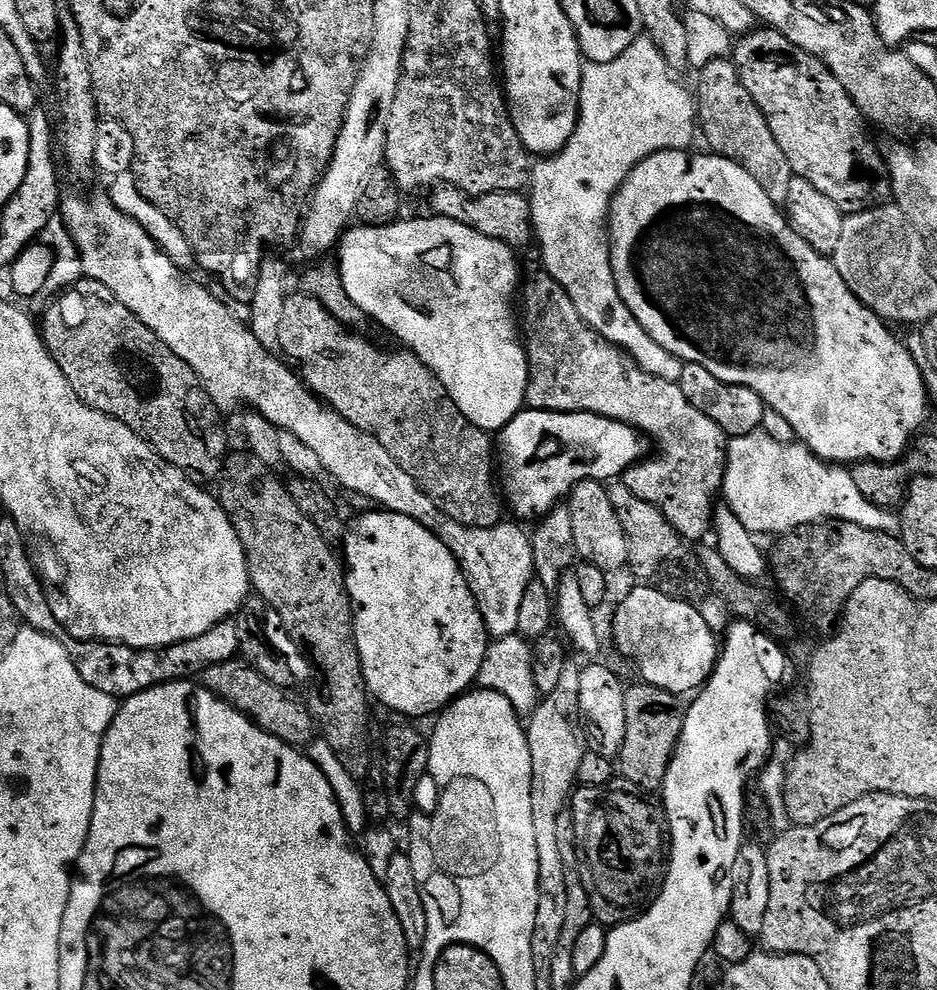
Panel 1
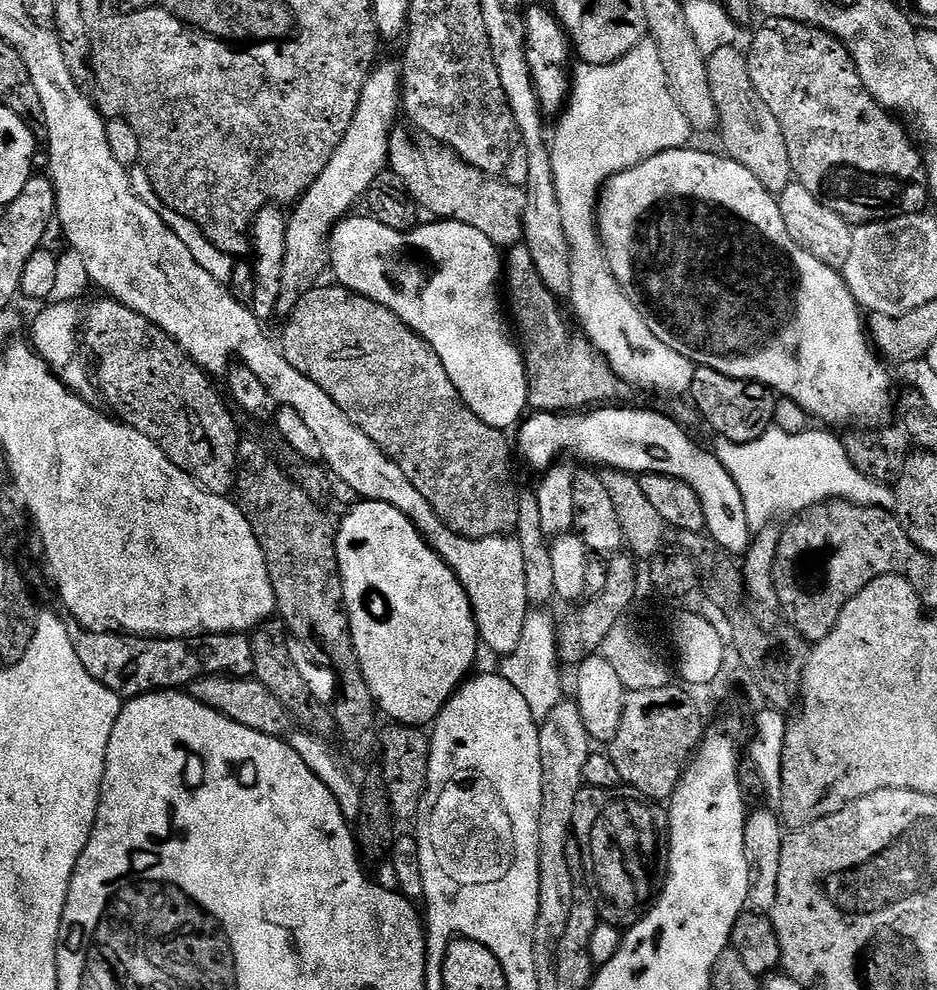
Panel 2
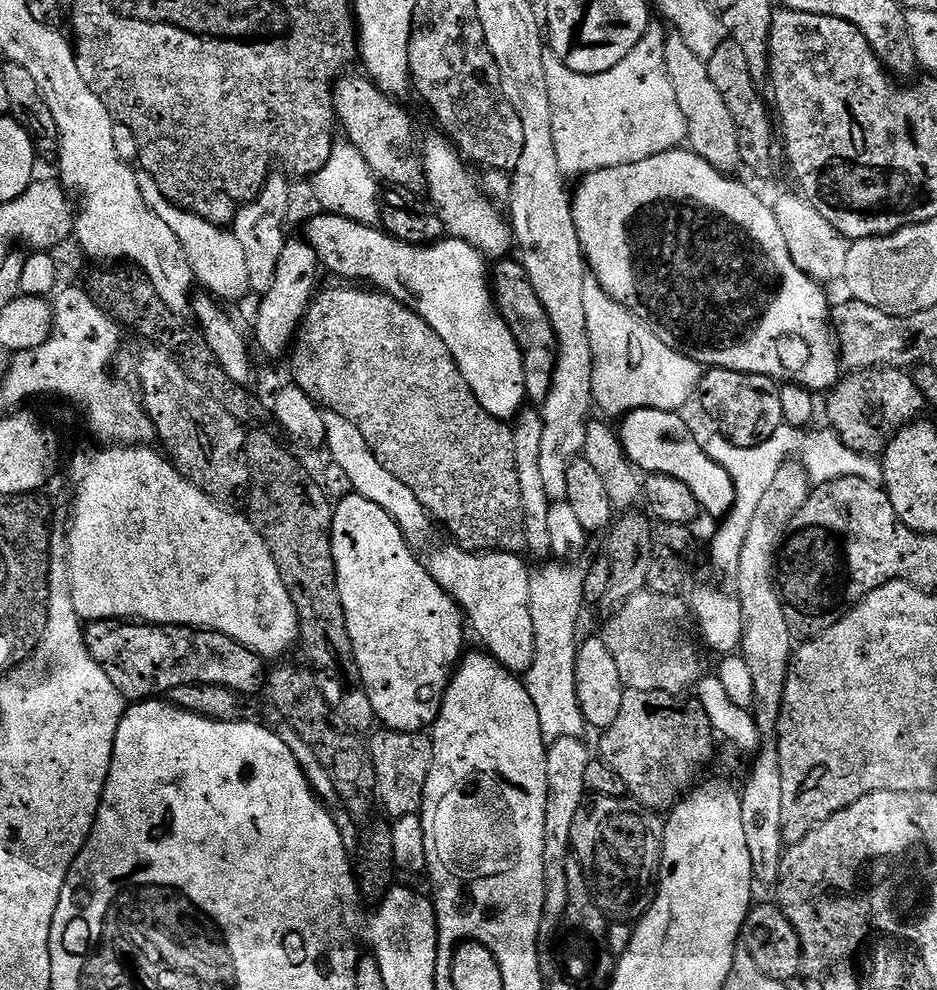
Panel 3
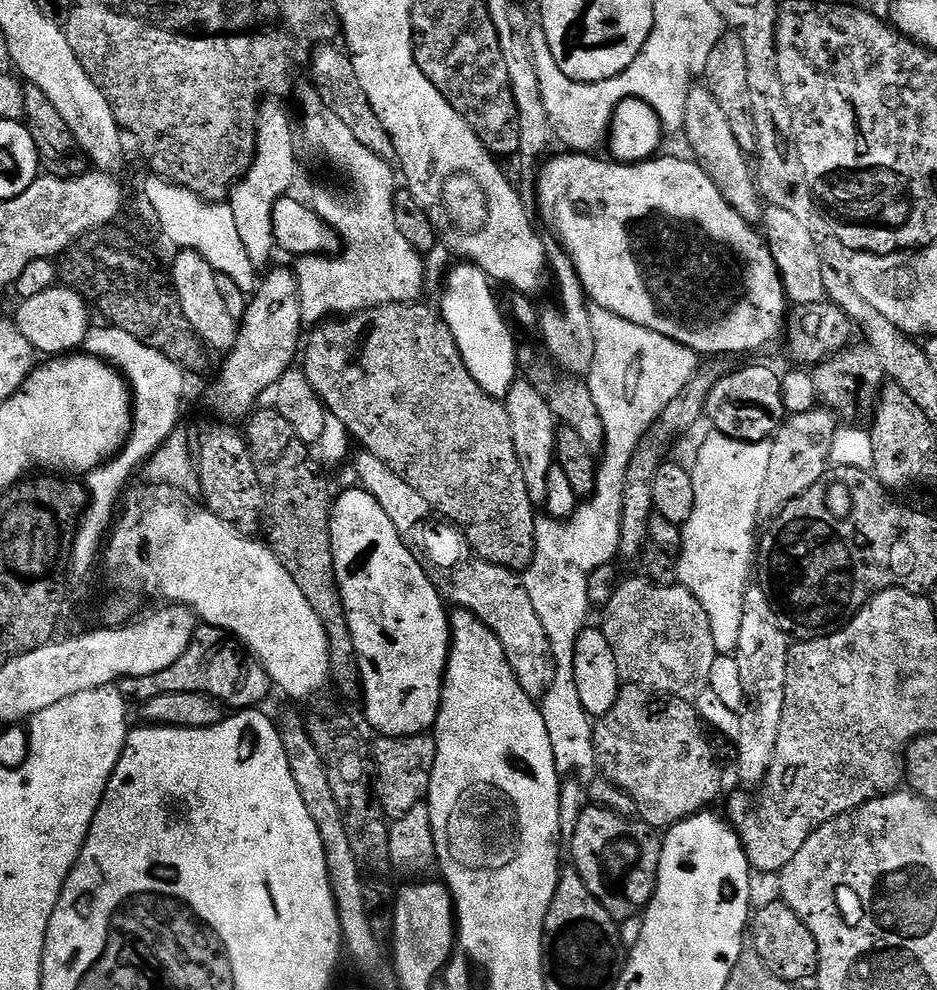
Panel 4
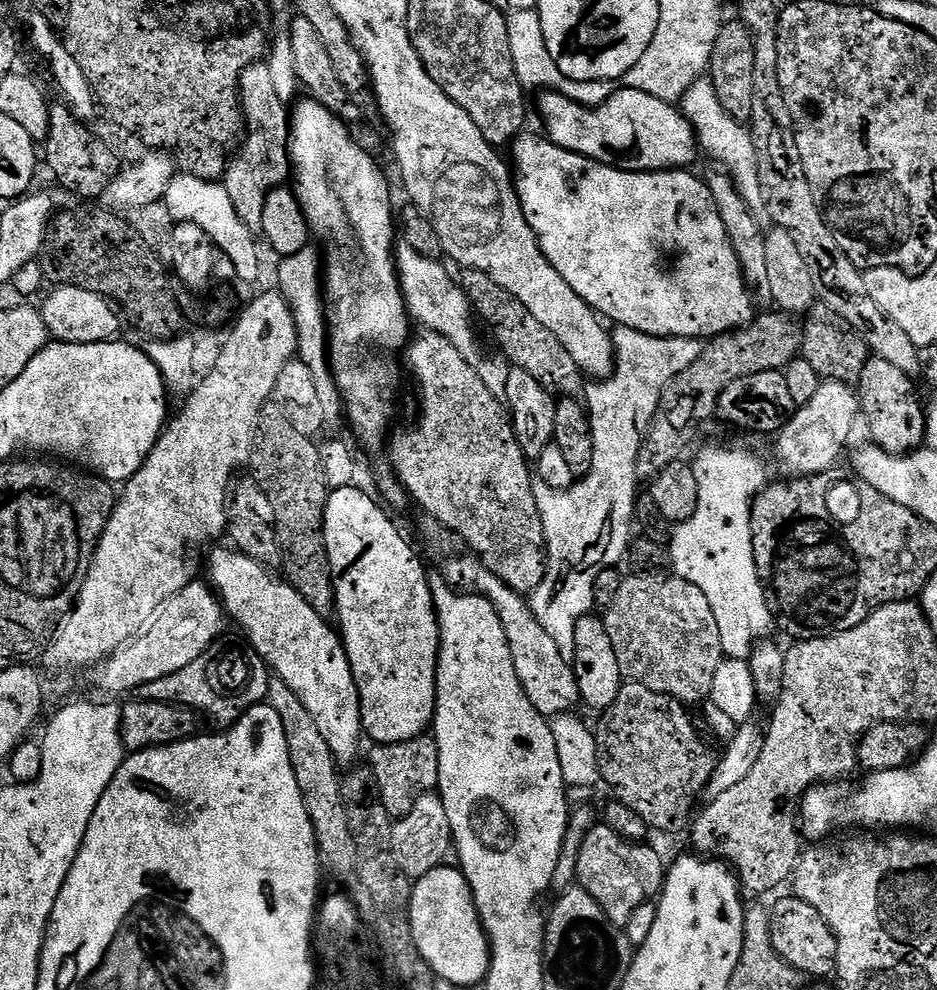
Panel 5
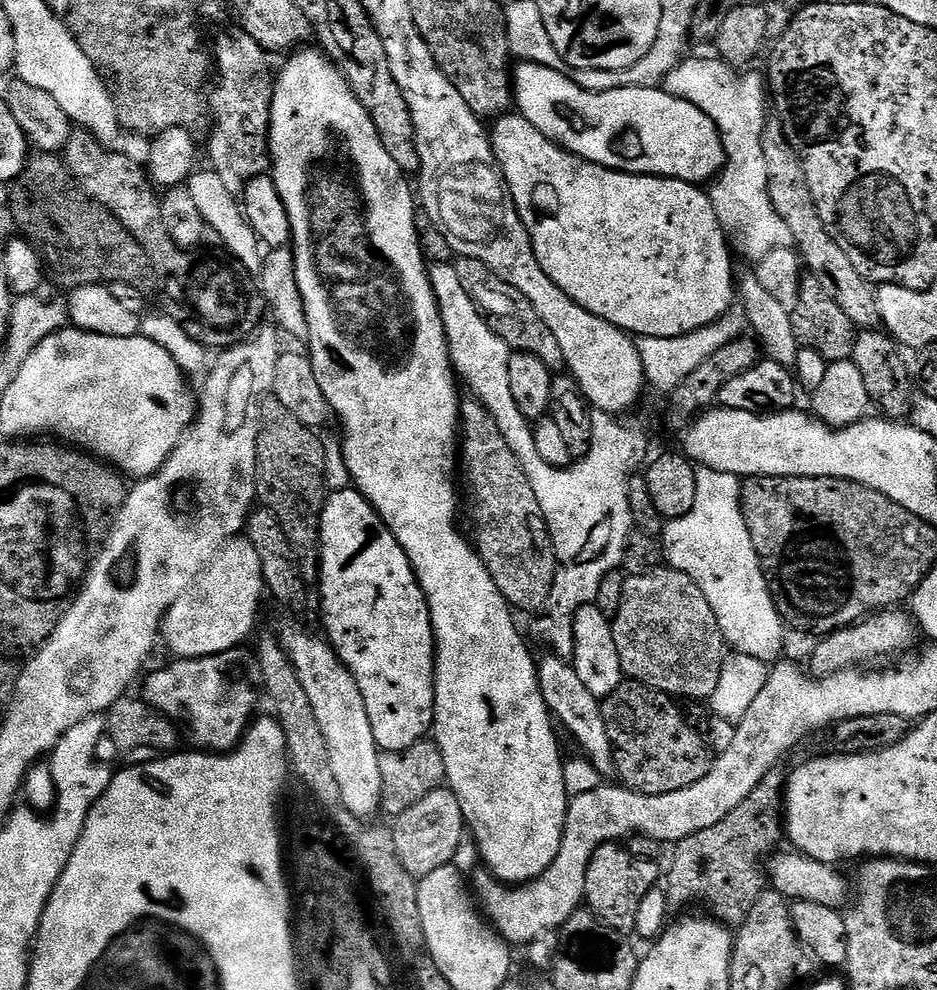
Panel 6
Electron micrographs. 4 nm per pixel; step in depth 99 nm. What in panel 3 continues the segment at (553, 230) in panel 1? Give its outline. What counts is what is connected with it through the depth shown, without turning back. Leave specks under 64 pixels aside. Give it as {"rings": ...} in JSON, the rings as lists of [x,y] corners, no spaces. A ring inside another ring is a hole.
{"rings":[[[656,22],[649,23],[646,34],[618,66],[602,74],[578,74],[570,70],[550,50],[545,51],[546,90],[550,90],[550,110],[554,114],[554,150],[565,178],[583,178],[600,168],[626,166],[654,158],[663,152],[679,149],[687,141],[686,118],[678,105],[674,86],[666,68],[667,30]],[[589,278],[582,286],[582,303],[586,310],[586,330],[590,334],[590,350],[596,357],[592,363],[592,398],[597,409],[609,412],[615,418],[638,410],[639,408],[653,408],[654,410],[666,410],[674,412],[683,409],[683,404],[688,399],[697,395],[700,387],[702,368],[697,361],[684,356],[678,350],[666,346],[662,338],[655,336],[637,313],[631,312],[626,306],[622,306],[596,279]]]}

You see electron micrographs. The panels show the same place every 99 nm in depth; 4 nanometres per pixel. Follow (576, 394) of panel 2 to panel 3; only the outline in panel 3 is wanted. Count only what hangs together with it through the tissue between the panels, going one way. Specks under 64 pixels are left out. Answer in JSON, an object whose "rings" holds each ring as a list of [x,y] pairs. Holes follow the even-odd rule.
{"rings":[[[500,258],[495,261],[496,272],[494,268],[494,275],[490,280],[490,291],[496,302],[496,309],[500,312],[500,317],[506,322],[506,326],[514,334],[514,342],[518,346],[518,350],[522,354],[522,370],[524,371],[524,394],[527,400],[527,403],[532,406],[543,406],[548,397],[548,385],[552,378],[552,369],[556,366],[556,335],[554,330],[550,326],[550,318],[546,314],[546,310],[542,306],[542,302],[538,302],[538,294],[534,294],[534,286],[530,286],[530,278],[526,274],[524,265],[520,263],[519,259],[516,258]]]}

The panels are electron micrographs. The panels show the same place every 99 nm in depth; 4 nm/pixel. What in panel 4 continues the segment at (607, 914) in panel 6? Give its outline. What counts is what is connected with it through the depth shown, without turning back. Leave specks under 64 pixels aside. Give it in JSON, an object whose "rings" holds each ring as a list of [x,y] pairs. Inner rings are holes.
{"rings":[[[597,806],[585,807],[578,818],[572,841],[571,867],[578,870],[586,890],[618,922],[630,919],[648,907],[656,893],[656,875],[660,869],[662,836],[639,818],[628,819]]]}

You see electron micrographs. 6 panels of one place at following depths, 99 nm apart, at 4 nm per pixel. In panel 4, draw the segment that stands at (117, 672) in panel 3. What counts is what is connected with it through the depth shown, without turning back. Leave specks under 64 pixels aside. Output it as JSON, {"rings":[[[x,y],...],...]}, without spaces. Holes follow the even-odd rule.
{"rings":[[[200,626],[186,654],[182,654],[174,666],[166,666],[166,670],[146,678],[121,680],[118,687],[128,702],[143,702],[167,692],[201,692],[219,700],[225,709],[252,710],[263,705],[260,703],[267,698],[268,691],[273,691],[274,685],[266,670],[241,640],[221,628]]]}

